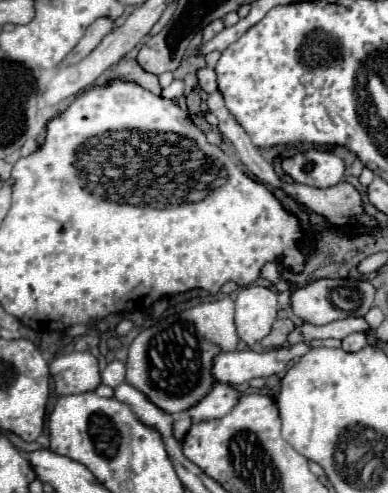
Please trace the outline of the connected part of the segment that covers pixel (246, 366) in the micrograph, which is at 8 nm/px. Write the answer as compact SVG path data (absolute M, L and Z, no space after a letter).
M306 343L270 351L252 351L252 349L222 351L214 357L210 373L216 383L236 387L240 383L250 381L252 377L270 377L282 373L288 361L296 361L308 351L310 347Z

